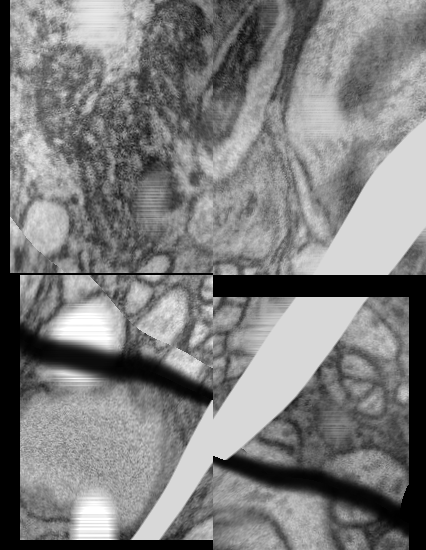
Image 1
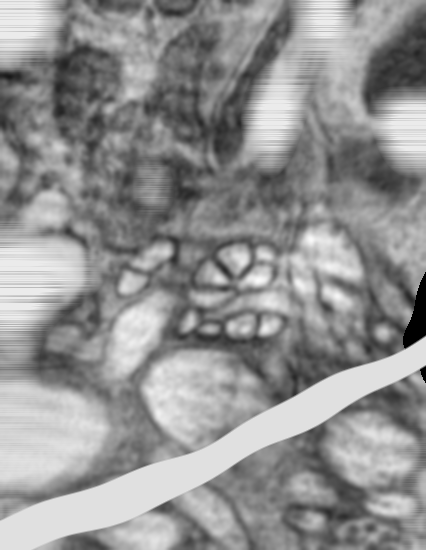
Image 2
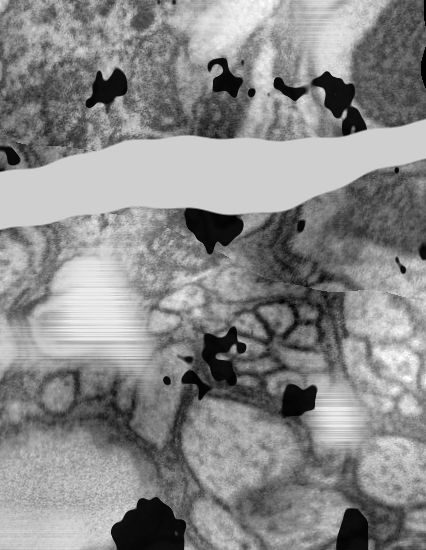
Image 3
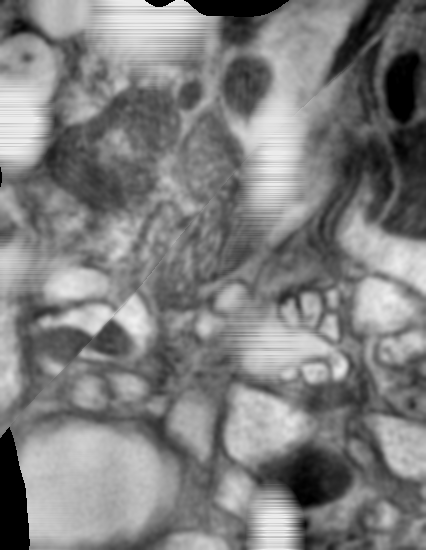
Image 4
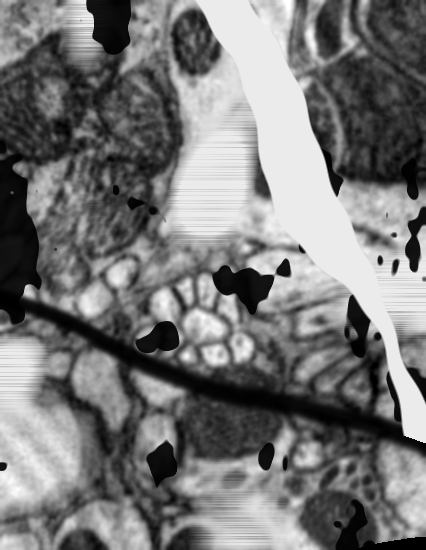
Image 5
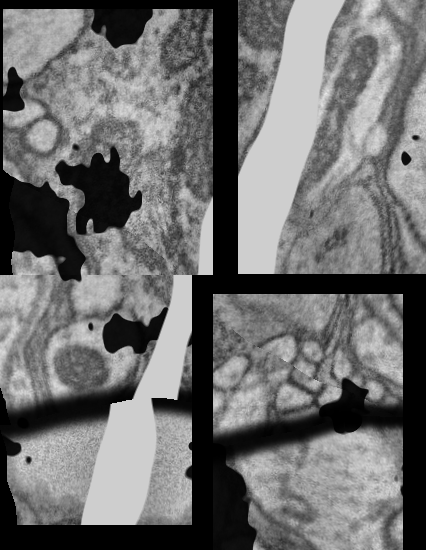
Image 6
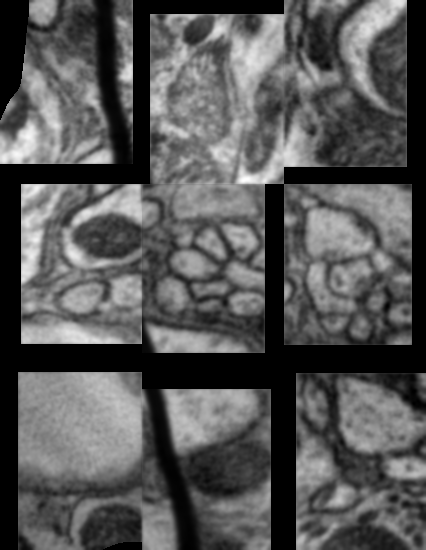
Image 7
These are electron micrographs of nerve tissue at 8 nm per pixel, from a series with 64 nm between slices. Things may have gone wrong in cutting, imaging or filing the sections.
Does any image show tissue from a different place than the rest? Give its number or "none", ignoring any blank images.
none

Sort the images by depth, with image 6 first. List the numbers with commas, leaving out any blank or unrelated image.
6, 1, 2, 3, 7, 4, 5

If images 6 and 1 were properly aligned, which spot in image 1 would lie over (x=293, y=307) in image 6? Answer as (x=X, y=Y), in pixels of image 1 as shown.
(x=239, y=237)

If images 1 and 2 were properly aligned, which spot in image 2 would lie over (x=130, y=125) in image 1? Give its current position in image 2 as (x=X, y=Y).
(x=144, y=139)

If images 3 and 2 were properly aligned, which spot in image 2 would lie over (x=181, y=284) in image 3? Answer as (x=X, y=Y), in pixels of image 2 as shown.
(x=150, y=238)

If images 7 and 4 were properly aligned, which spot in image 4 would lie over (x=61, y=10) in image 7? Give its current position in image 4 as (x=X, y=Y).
(x=53, y=148)

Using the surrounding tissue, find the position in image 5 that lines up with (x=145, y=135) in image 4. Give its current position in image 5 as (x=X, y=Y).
(x=75, y=74)

